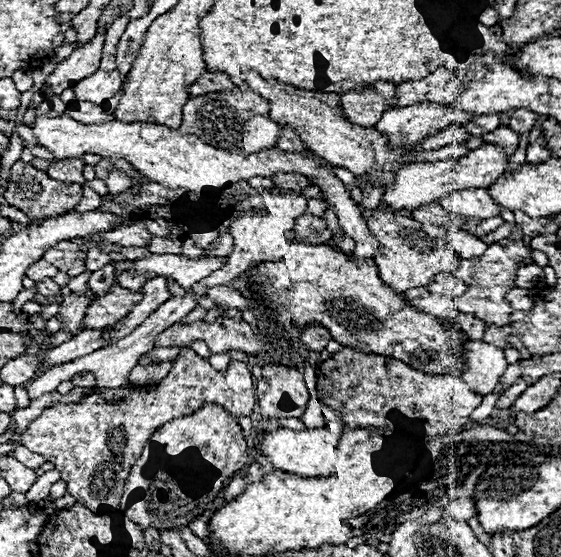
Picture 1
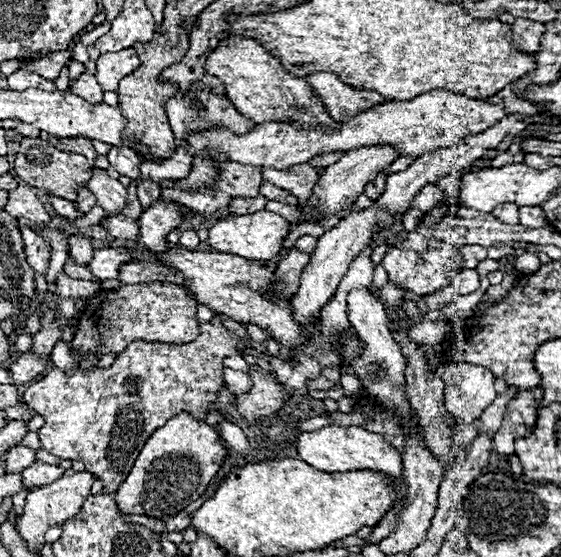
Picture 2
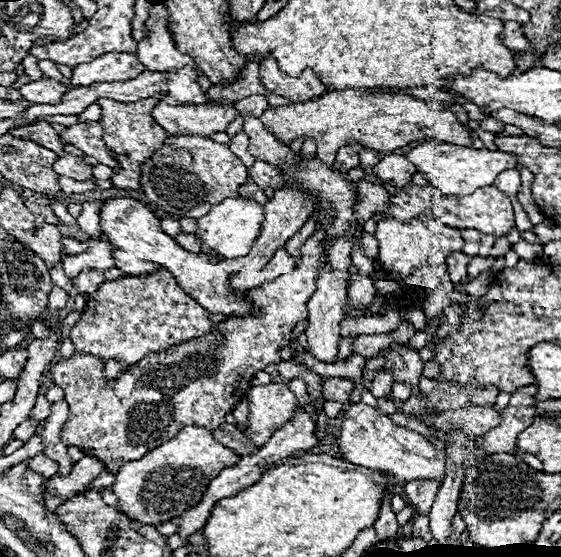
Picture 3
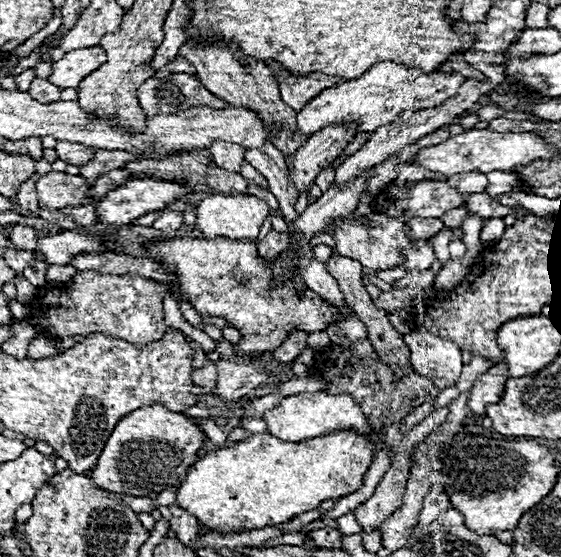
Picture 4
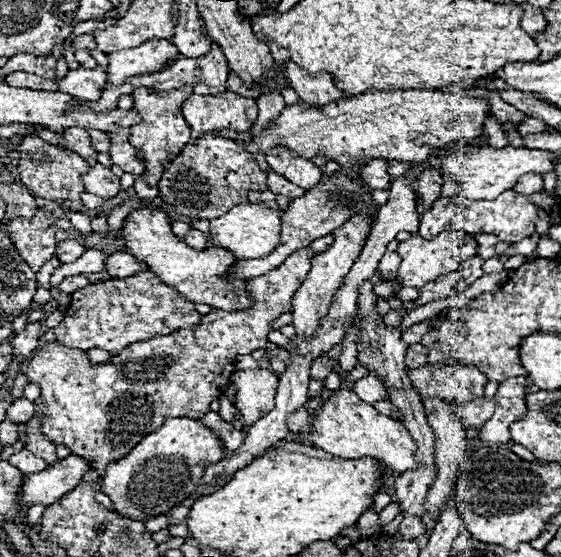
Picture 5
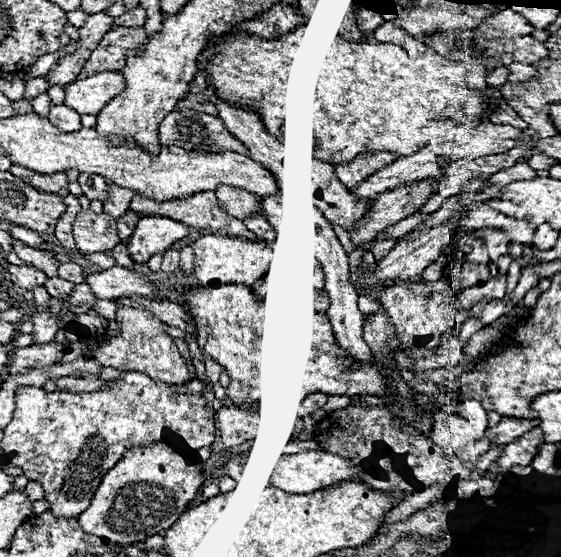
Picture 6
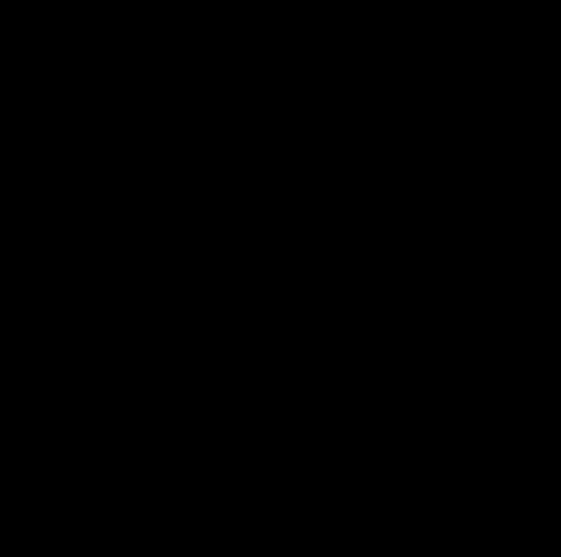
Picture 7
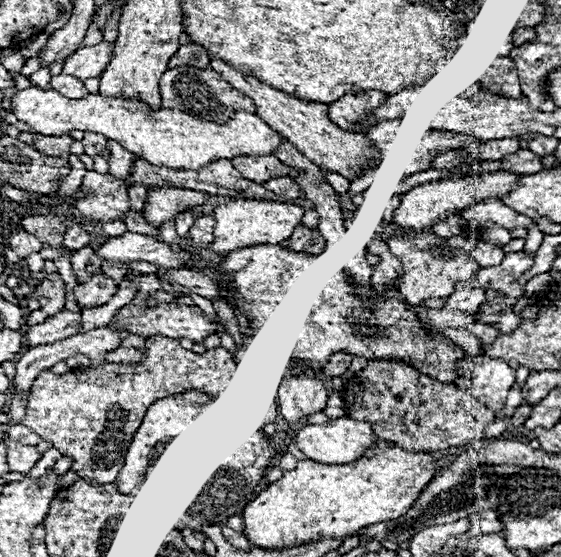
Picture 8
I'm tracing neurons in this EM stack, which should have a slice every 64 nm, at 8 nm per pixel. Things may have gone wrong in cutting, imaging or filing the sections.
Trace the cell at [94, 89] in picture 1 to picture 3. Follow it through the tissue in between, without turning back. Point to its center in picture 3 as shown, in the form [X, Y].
[113, 68]

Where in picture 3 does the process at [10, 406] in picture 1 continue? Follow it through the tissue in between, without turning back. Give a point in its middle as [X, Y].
[5, 392]

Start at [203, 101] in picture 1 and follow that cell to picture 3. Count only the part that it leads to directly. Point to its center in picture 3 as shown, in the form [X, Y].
[190, 120]

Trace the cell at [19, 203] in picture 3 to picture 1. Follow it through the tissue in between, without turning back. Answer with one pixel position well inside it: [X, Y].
[38, 272]

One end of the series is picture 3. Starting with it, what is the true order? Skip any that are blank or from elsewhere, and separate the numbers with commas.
3, 5, 2, 4, 6, 8, 1

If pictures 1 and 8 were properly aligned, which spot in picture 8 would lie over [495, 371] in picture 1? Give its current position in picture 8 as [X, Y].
[509, 387]

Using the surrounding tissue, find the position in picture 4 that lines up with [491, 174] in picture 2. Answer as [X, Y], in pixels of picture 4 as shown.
[449, 142]

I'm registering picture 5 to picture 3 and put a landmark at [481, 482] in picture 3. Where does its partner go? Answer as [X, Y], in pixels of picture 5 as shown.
[474, 477]

